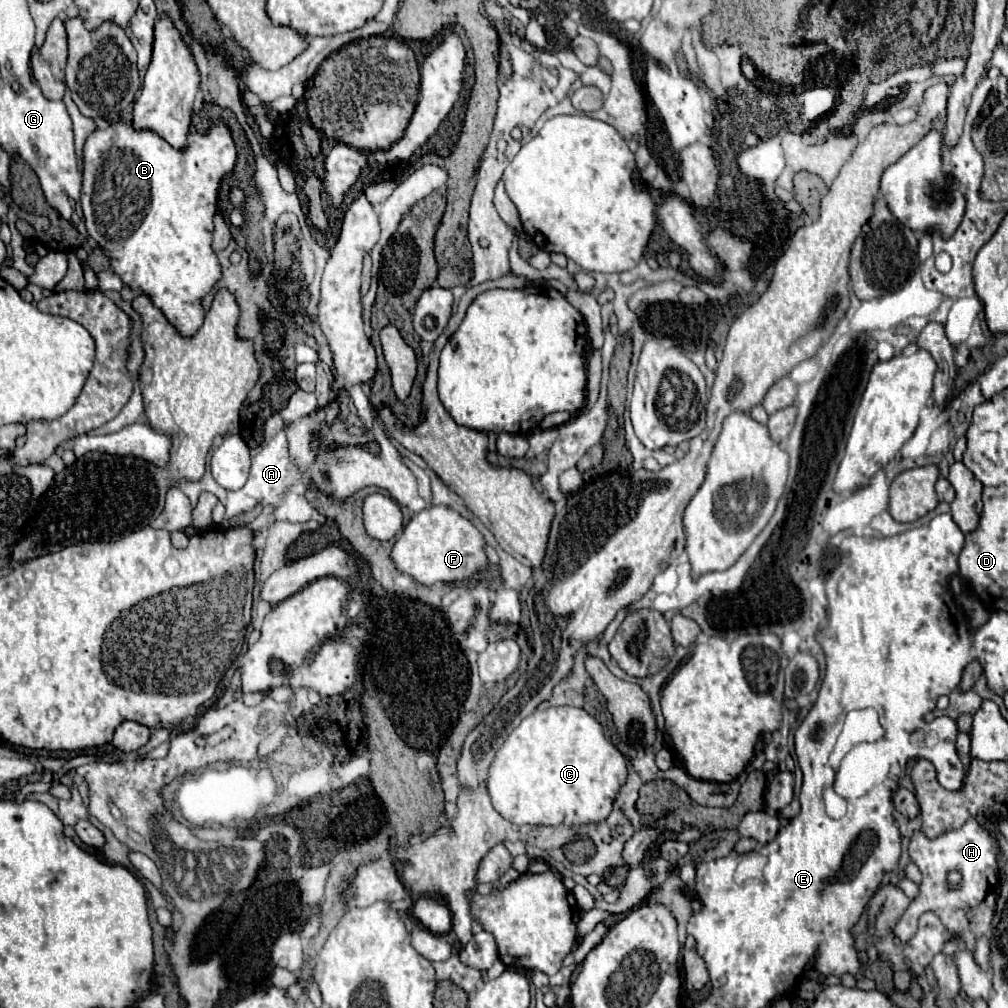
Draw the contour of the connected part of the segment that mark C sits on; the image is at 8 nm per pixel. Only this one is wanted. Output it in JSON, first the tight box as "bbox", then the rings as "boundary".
{"bbox":[486,706,626,826],"boundary":[[[550,706],[532,712],[508,734],[488,768],[486,788],[492,798],[492,806],[514,824],[582,826],[608,818],[626,774],[626,758],[604,736],[596,718],[592,718],[584,708]]]}

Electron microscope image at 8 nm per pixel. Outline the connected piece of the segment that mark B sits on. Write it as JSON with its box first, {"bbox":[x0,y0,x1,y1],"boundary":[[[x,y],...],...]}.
{"bbox":[82,122,236,338],"boundary":[[[114,122],[106,130],[94,130],[84,146],[82,210],[88,234],[110,258],[110,272],[118,274],[130,290],[144,294],[168,318],[176,332],[192,338],[204,322],[202,298],[222,278],[222,268],[212,250],[212,218],[220,180],[234,170],[236,148],[226,124],[214,124],[206,136],[192,132],[184,152],[162,142],[158,134],[130,130],[130,122]]]}

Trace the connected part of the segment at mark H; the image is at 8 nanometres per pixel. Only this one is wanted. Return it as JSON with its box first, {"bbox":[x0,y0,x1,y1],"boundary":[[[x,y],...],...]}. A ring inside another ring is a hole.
{"bbox":[908,818,1000,950],"boundary":[[[970,818],[964,822],[962,828],[944,832],[936,838],[926,838],[926,834],[914,832],[908,844],[910,860],[920,868],[922,882],[920,893],[912,902],[922,902],[924,910],[932,910],[942,918],[944,926],[952,934],[952,942],[964,942],[970,950],[974,950],[974,944],[980,936],[986,934],[990,920],[994,916],[998,886],[1000,886],[1000,874],[998,874],[998,854],[1000,846],[996,838],[982,828],[976,818]],[[952,870],[958,870],[962,880],[956,888],[948,886],[948,874]],[[978,918],[978,926],[976,924]]]}

